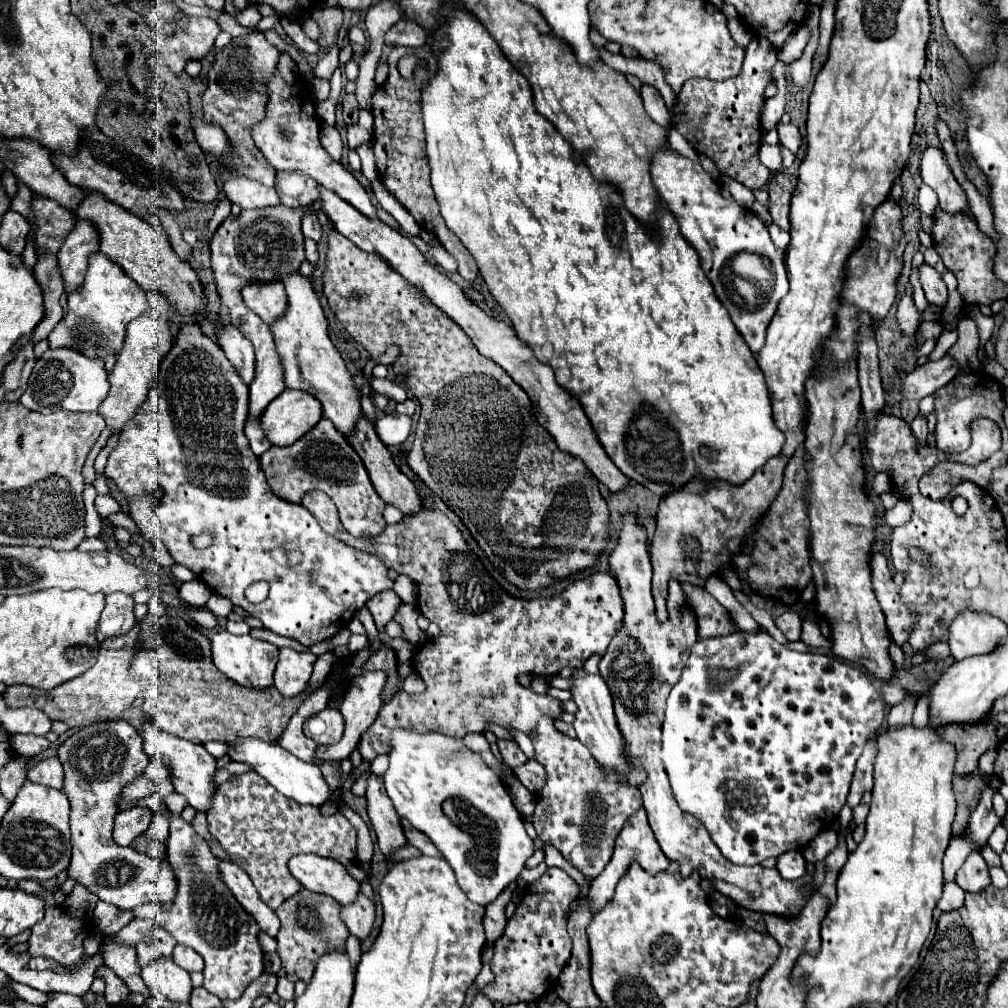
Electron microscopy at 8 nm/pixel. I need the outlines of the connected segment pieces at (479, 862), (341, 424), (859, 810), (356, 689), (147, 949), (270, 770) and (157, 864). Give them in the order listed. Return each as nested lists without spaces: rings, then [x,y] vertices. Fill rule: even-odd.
[[[405,729],[393,731],[389,761],[391,763],[383,781],[397,813],[409,819],[415,829],[423,831],[435,843],[435,847],[453,867],[459,887],[471,901],[479,905],[489,905],[491,901],[495,901],[509,887],[509,883],[519,877],[525,861],[535,851],[535,843],[525,831],[523,817],[515,809],[507,787],[497,777],[497,773],[479,755],[469,751],[461,739],[441,733],[417,735]]]
[[[295,271],[293,277],[283,279],[283,285],[287,291],[289,307],[287,313],[271,325],[271,331],[285,367],[285,385],[289,389],[299,389],[317,397],[323,405],[323,417],[331,419],[335,429],[347,437],[355,429],[363,413],[361,393],[345,361],[341,359],[339,351],[333,347],[327,335],[327,319],[311,283]]]
[[[867,791],[865,795],[863,795],[863,799],[861,799],[861,803],[853,809],[853,817],[852,823],[855,826],[861,825],[861,823],[865,823],[865,817],[867,817],[867,813],[869,813],[869,803],[871,803],[871,793]]]
[[[369,671],[369,673],[361,673],[361,675],[351,679],[351,685],[349,685],[349,689],[345,693],[345,701],[343,701],[343,705],[339,709],[343,719],[345,719],[343,739],[339,743],[335,743],[335,745],[319,745],[317,751],[315,751],[315,757],[319,761],[343,761],[343,759],[347,759],[351,755],[351,751],[357,749],[361,733],[367,731],[367,727],[375,721],[375,717],[377,717],[377,713],[379,713],[379,709],[383,705],[381,691],[383,691],[385,683],[387,683],[387,673],[383,673],[383,671]]]
[[[157,929],[155,935],[151,935],[149,939],[141,941],[137,945],[137,955],[139,955],[139,967],[147,967],[157,959],[163,957],[171,957],[173,947],[175,947],[175,939],[169,933],[163,933],[163,929]]]
[[[253,737],[241,739],[239,745],[229,749],[229,757],[233,761],[241,761],[241,763],[251,765],[253,771],[257,771],[261,777],[265,777],[277,791],[281,791],[289,799],[295,799],[297,803],[321,807],[323,803],[327,803],[331,799],[331,789],[329,789],[327,781],[323,779],[319,765],[317,763],[305,763],[305,761],[297,759],[289,751],[285,751],[279,743],[265,743],[265,741],[253,739]]]
[[[129,721],[91,723],[71,735],[59,747],[65,769],[65,795],[71,801],[71,845],[73,857],[67,875],[95,893],[101,901],[131,911],[143,903],[171,903],[175,897],[175,875],[167,861],[139,855],[131,847],[119,847],[111,839],[115,801],[121,789],[141,775],[149,765],[139,731]]]

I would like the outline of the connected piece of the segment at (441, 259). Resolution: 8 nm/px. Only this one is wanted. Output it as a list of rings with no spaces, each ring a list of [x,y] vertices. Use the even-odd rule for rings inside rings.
[[[433,245],[433,247],[429,247],[429,251],[445,271],[449,271],[449,273],[455,271],[455,259],[441,245]]]

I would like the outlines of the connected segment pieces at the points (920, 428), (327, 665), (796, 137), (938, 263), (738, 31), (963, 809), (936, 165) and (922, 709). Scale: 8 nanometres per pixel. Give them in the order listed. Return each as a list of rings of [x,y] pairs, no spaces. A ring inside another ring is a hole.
[[[917,417],[913,423],[911,423],[911,431],[913,431],[913,437],[917,439],[919,445],[925,445],[925,437],[927,437],[927,421],[923,417]]]
[[[326,652],[318,657],[313,666],[313,673],[308,682],[308,688],[311,691],[315,691],[326,680],[329,672],[333,668],[335,659],[333,652]]]
[[[779,125],[779,141],[783,147],[787,147],[791,153],[797,153],[801,147],[801,135],[795,125]]]
[[[929,247],[929,249],[925,249],[925,263],[927,265],[931,265],[931,267],[935,267],[939,273],[945,273],[947,271],[947,267],[943,265],[943,261],[941,261],[941,257],[937,255],[937,251],[933,249],[933,247]]]
[[[739,17],[729,19],[729,31],[731,31],[731,37],[735,39],[735,43],[739,47],[747,47],[749,45],[749,31],[747,31],[745,23]]]
[[[977,775],[969,777],[953,777],[953,791],[955,791],[955,801],[957,801],[957,815],[951,825],[951,835],[959,837],[967,831],[967,821],[979,801],[979,789],[983,789],[987,781]]]
[[[933,147],[923,151],[921,177],[923,177],[923,183],[929,185],[939,195],[939,205],[945,213],[963,213],[973,217],[973,213],[969,211],[967,195],[963,187],[957,183],[957,179],[953,177],[941,151]]]
[[[923,697],[917,705],[915,705],[915,711],[913,711],[913,727],[917,727],[917,729],[923,729],[923,727],[927,727],[927,723],[929,723],[929,719],[927,719],[927,705],[929,705],[929,701]]]

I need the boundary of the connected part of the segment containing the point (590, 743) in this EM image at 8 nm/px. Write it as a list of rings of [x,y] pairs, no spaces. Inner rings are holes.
[[[575,669],[571,679],[575,683],[575,687],[571,689],[573,701],[579,707],[579,711],[575,713],[575,723],[573,723],[573,727],[577,731],[577,739],[591,751],[591,755],[601,765],[607,765],[607,769],[615,769],[619,773],[627,773],[629,785],[639,787],[645,781],[645,773],[643,773],[643,769],[631,769],[627,765],[627,759],[623,759],[623,737],[619,735],[619,727],[615,725],[613,701],[611,701],[611,693],[609,693],[603,677],[599,677],[599,673],[589,675],[583,669]]]

